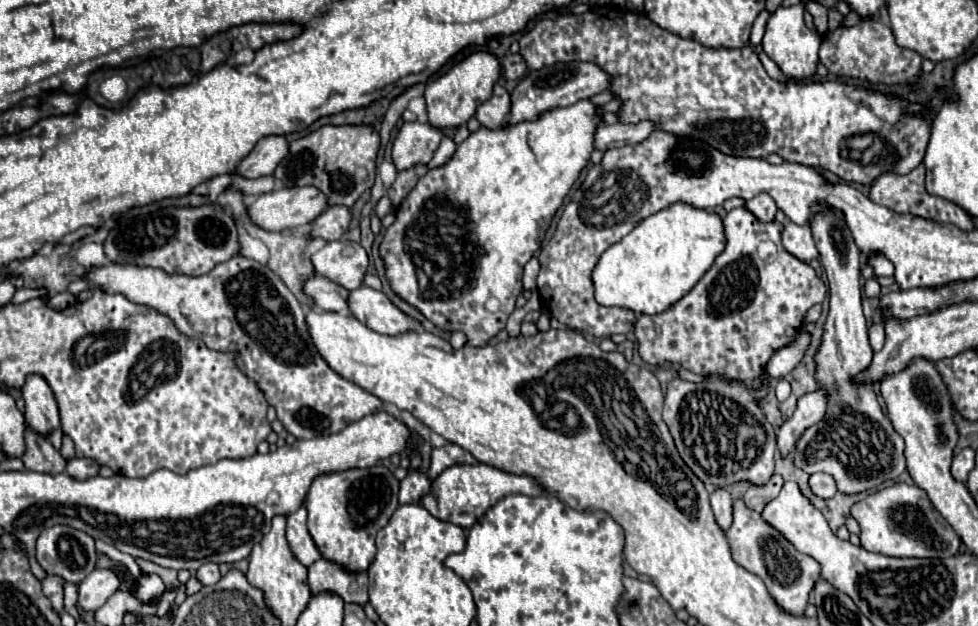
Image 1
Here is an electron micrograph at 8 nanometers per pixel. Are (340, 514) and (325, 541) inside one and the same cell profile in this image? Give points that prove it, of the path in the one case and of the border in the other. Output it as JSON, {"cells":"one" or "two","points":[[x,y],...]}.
{"cells":"one","points":[[326,519]]}

